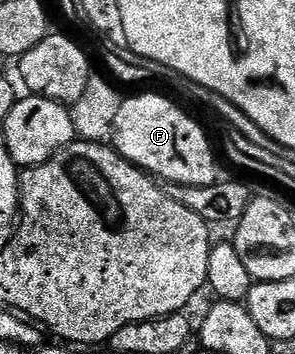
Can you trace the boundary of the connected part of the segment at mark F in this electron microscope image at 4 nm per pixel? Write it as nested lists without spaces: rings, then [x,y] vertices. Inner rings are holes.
[[[155,92],[120,99],[110,143],[130,164],[167,184],[200,188],[216,183],[221,173],[214,148],[195,117],[176,101],[175,104],[169,97],[158,96]]]

